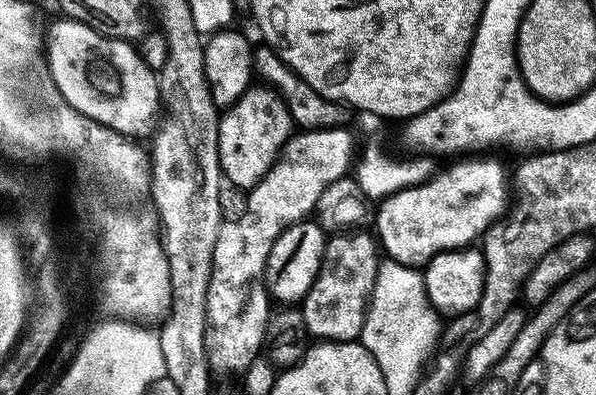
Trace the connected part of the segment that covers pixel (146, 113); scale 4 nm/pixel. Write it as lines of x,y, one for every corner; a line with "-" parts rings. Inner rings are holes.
64,17
58,18
58,23
53,28
48,28
48,43
47,43
47,58
50,68
53,73
53,80
55,81
57,88
59,89
62,97
70,103
76,111
80,111
84,114
85,118
92,121
94,124
100,125
102,128
110,127
110,132
116,133
121,137
137,137
133,135
148,135
152,136
155,131
155,124
158,122
159,114
157,115
157,106
163,103
163,96
159,86
158,76
155,71
146,65
142,58
141,52
132,42
123,39
110,39
108,35
96,31
94,27
89,27
85,23
79,23
76,19
66,19

